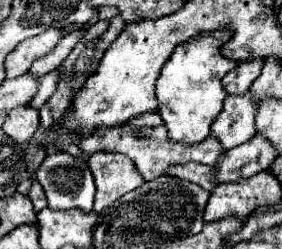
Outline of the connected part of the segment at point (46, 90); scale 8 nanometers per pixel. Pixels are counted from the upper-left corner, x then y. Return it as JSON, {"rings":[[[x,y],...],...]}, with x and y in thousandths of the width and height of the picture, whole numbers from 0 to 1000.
{"rings":[[[181,289],[181,297],[160,297],[152,313],[138,313],[131,378],[124,378],[124,394],[103,410],[103,426],[117,426],[124,442],[138,442],[138,434],[152,426],[152,410],[181,394],[181,378],[188,378],[195,353],[202,353],[202,305],[209,305],[209,289]]]}

